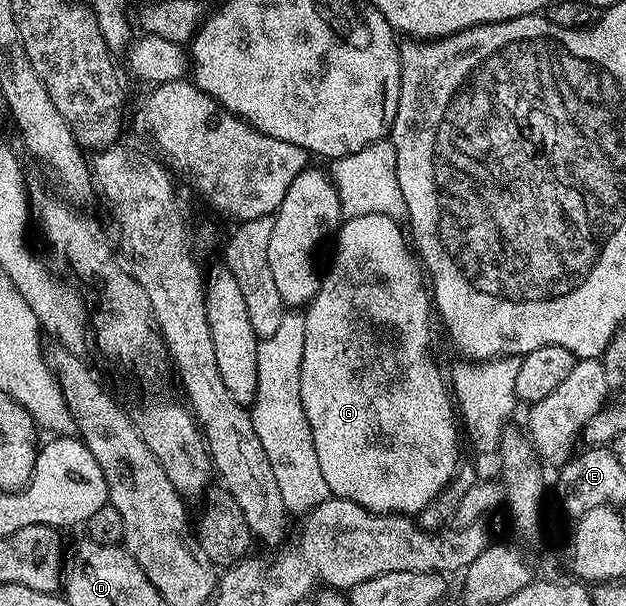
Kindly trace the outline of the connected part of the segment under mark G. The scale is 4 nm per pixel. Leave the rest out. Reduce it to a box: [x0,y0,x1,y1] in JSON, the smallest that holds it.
[300,214,462,514]

